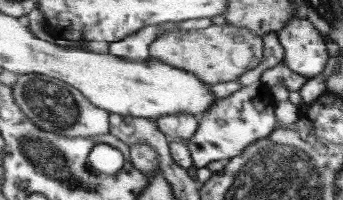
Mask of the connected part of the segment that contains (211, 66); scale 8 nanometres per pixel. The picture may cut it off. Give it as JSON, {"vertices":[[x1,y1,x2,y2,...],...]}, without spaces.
{"vertices":[[225,22,204,30,170,30,150,46,150,57,190,72,211,86,220,82,238,81,246,72,258,68,265,57,264,48,263,36,255,34,250,28,240,28]]}

